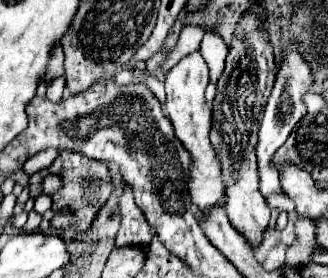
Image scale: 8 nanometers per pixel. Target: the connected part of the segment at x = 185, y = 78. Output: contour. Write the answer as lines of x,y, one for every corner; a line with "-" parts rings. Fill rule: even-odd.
199,52
185,56
177,66
173,66
165,76
167,88
167,102
163,106
165,114
173,124
173,132
183,148
191,154
191,168
189,168
189,182
187,192
191,202
197,206
199,214
205,218
211,206
225,204
225,184
221,176
221,160
209,140
211,132
211,106
205,102
205,88
209,84
209,68

